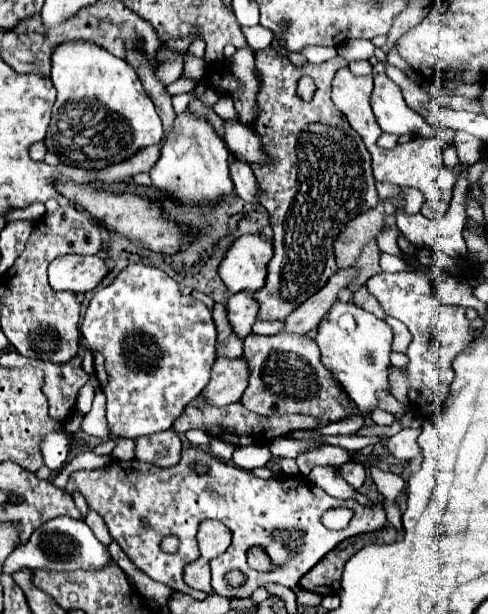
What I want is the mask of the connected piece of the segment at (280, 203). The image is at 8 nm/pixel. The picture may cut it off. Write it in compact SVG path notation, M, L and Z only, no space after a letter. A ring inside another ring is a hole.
M272 47L256 51L256 69L262 81L260 93L258 93L256 133L262 137L264 149L274 159L272 167L252 165L256 171L256 179L260 179L260 189L264 191L260 201L268 209L270 223L274 227L274 259L272 263L268 263L266 285L254 293L260 303L258 319L264 319L264 321L284 319L310 295L322 289L326 281L330 279L330 275L338 271L336 255L334 255L336 237L340 235L340 231L344 229L348 221L376 207L378 203L378 193L374 187L376 181L370 167L370 153L364 147L364 141L360 139L360 135L356 135L356 131L350 127L350 123L344 119L344 115L336 109L336 105L330 99L334 73L346 65L348 65L346 59L334 57L320 65L308 63L296 69L288 61L286 55L276 53ZM302 75L310 75L318 87L312 101L302 101L298 97L298 79Z

